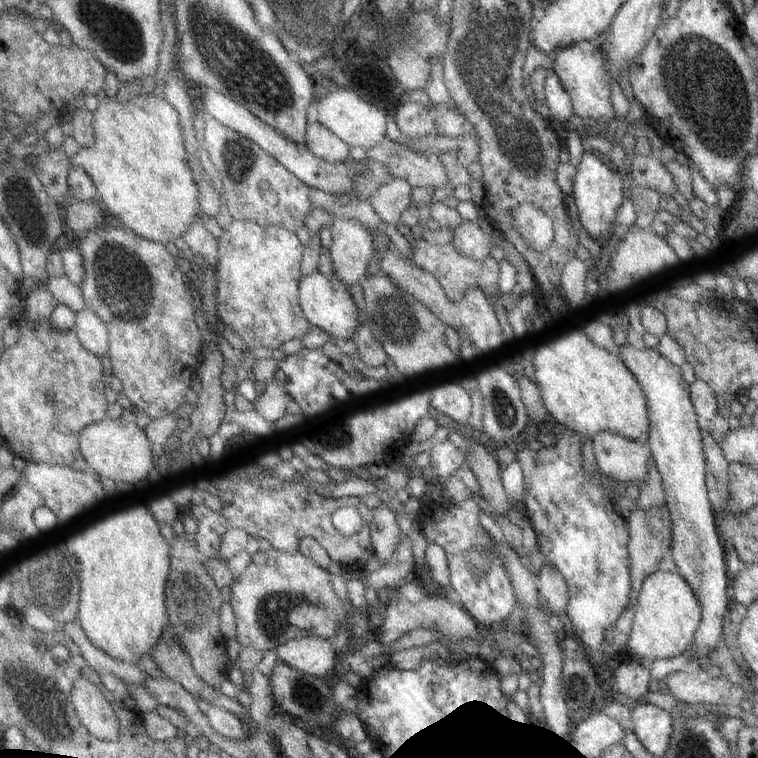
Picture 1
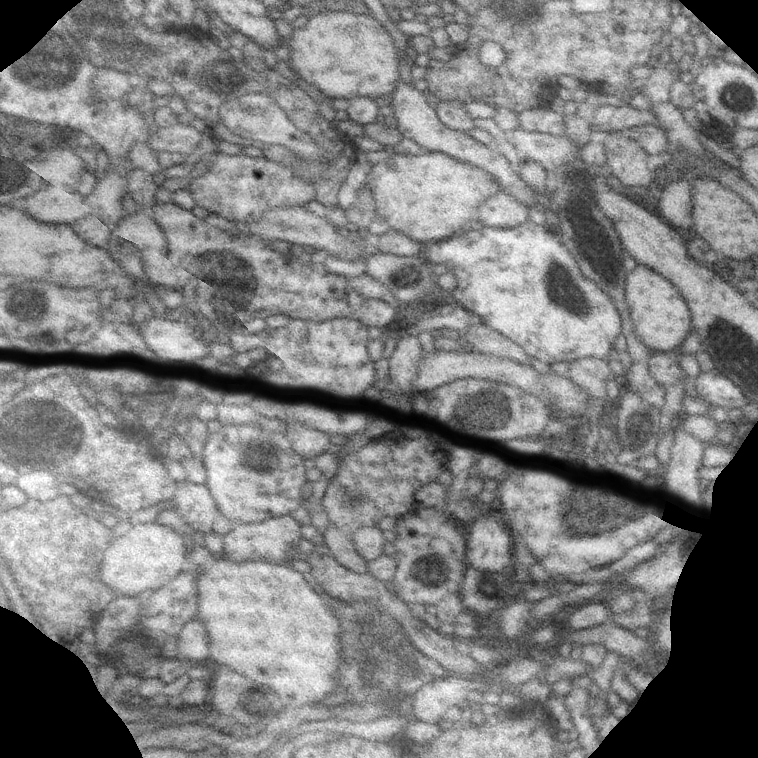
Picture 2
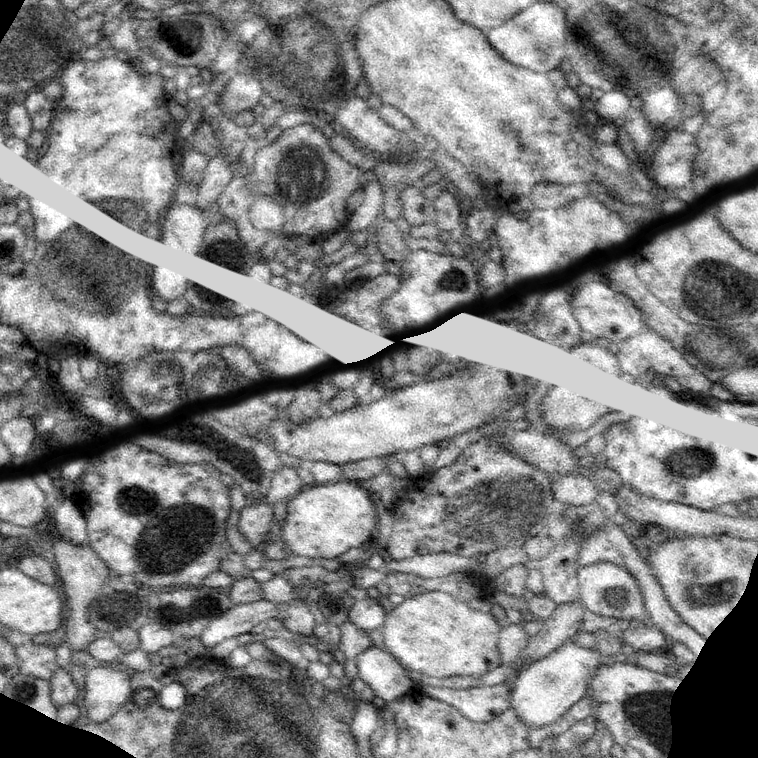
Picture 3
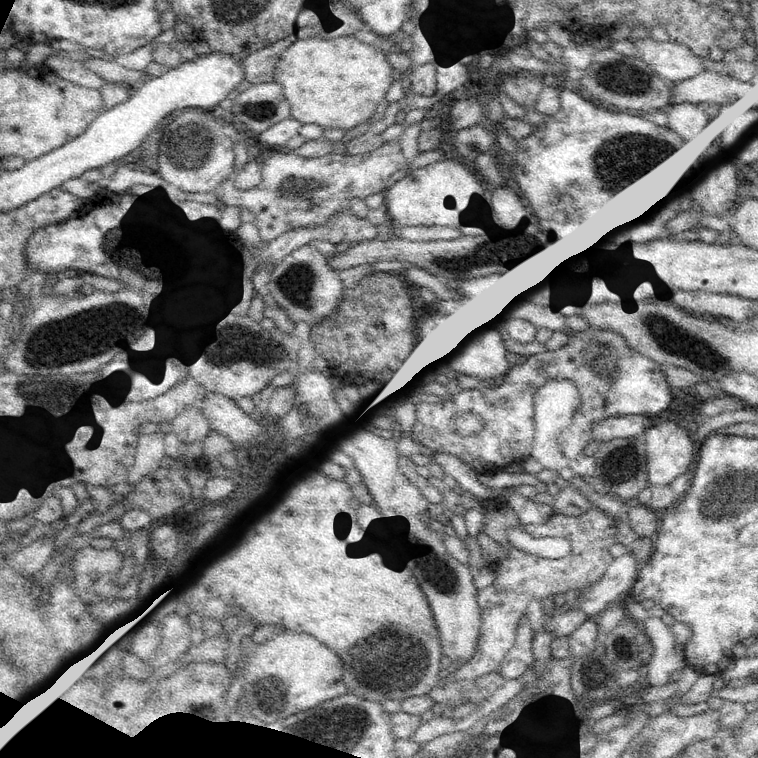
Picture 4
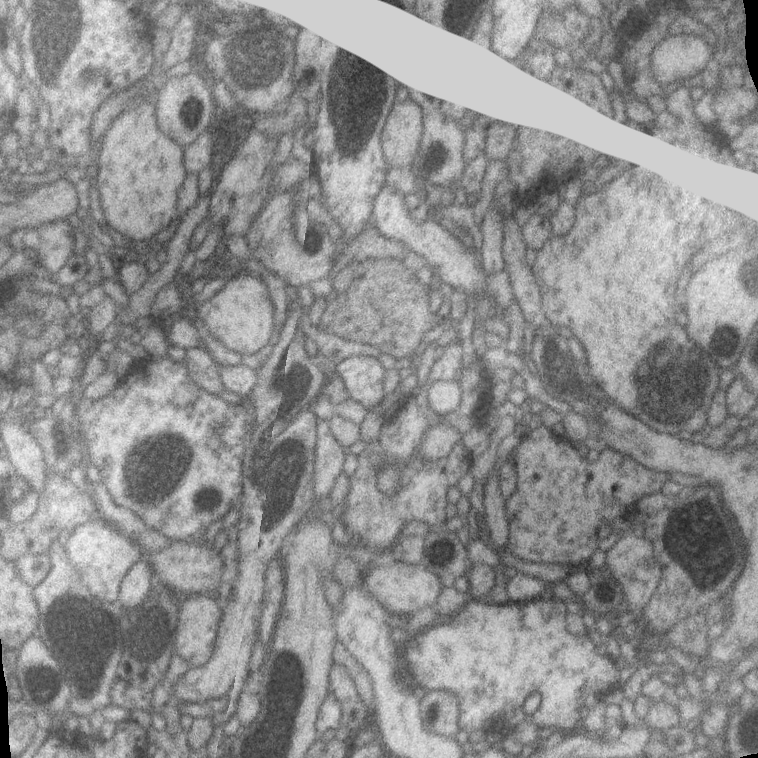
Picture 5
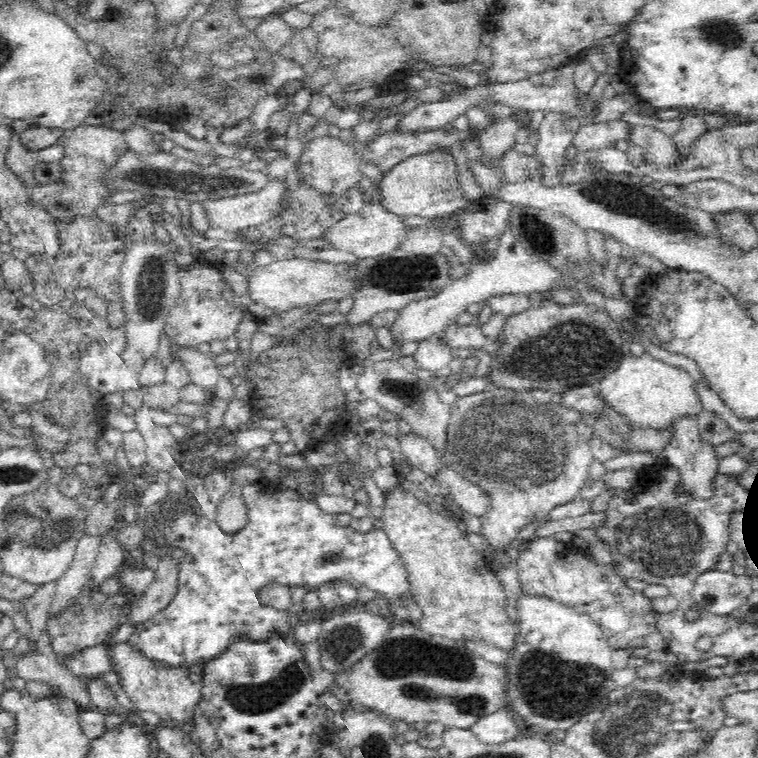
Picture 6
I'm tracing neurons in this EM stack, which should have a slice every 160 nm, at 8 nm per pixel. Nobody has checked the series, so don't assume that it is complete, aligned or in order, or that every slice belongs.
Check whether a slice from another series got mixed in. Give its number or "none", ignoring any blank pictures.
6

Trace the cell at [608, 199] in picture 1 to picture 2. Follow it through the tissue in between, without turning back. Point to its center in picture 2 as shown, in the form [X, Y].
[252, 16]

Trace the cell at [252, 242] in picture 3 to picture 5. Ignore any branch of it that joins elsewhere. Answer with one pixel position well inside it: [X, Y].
[561, 498]

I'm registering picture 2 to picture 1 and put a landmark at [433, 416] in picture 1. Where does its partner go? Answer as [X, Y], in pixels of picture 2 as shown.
[375, 332]

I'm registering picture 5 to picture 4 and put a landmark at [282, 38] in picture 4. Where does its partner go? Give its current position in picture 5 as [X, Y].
[107, 125]

